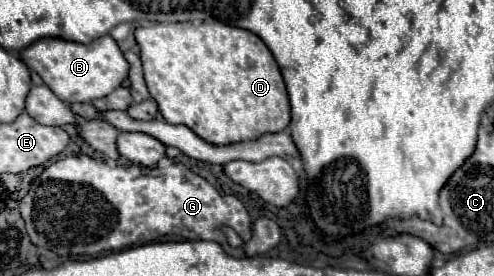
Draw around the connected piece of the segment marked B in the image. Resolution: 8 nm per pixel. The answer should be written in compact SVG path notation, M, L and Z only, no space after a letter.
M104 35L88 45L58 37L38 39L36 43L20 51L20 59L44 79L44 83L54 91L54 95L58 95L58 99L62 99L68 105L88 103L98 97L110 95L114 89L122 85L130 69L120 47L110 35Z

